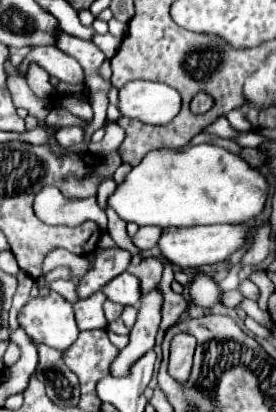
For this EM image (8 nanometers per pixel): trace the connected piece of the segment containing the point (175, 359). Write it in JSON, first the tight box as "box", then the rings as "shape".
{"box":[169,334,195,384],"shape":[[[177,334],[171,340],[171,356],[169,356],[169,374],[179,382],[185,384],[191,374],[191,362],[195,352],[195,338],[191,334]]]}

